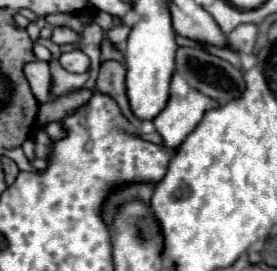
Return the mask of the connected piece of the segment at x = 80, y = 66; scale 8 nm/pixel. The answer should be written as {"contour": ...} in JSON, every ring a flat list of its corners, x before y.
{"contour":[[71,50,59,56,59,64,69,72,87,72,89,58,81,50]]}

